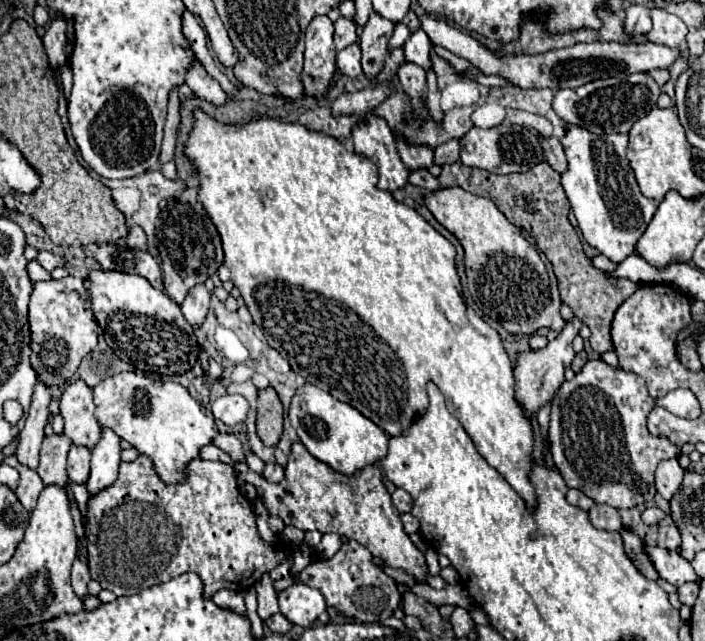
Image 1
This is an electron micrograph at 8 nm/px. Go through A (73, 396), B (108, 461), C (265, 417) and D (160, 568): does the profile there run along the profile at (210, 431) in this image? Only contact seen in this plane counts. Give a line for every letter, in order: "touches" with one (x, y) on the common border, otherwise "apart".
A: touches (94, 409)
B: touches (113, 431)
C: apart
D: touches (158, 473)

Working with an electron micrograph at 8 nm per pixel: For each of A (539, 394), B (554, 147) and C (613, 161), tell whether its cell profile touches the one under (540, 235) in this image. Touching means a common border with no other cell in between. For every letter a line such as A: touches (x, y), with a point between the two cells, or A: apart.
A: touches (579, 319)
B: touches (552, 167)
C: touches (564, 192)

